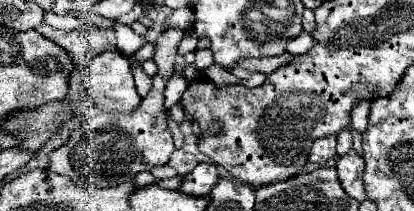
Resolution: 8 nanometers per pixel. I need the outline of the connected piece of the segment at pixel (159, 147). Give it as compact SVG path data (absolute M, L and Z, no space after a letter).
M165 30L157 38L157 52L153 56L157 64L157 74L151 78L153 88L141 100L133 112L105 112L95 118L85 120L77 130L71 132L69 140L49 154L49 168L55 174L69 176L75 184L87 188L105 188L129 182L131 176L143 170L151 170L157 164L167 164L173 152L173 138L167 124L165 112L165 86L173 74L177 46L183 38L183 30Z

